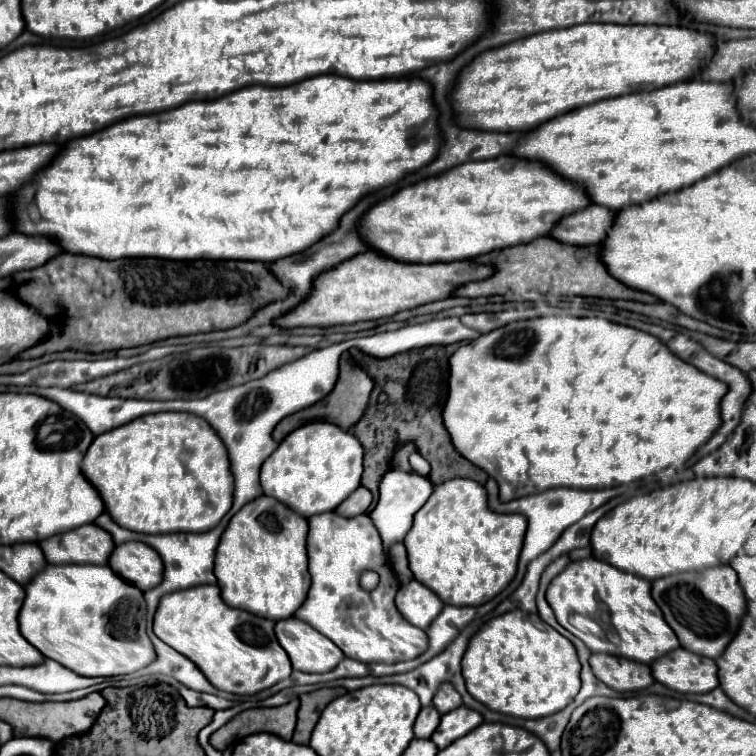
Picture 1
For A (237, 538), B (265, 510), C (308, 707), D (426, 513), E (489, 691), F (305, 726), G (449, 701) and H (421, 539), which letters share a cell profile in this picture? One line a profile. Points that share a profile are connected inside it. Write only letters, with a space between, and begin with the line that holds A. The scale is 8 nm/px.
A B
C F
D H
E
G

